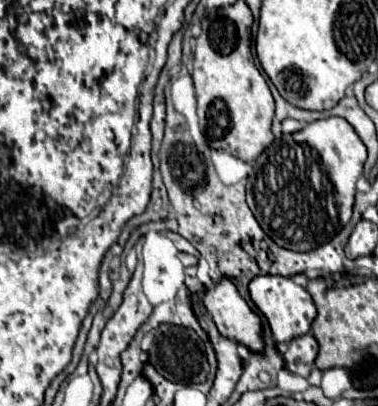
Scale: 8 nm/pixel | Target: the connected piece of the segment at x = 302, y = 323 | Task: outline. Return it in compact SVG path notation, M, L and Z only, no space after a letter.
M258 275L250 281L250 299L260 309L260 313L268 319L270 331L276 343L288 343L294 337L306 335L310 331L310 325L316 317L316 307L312 303L312 297L308 291L296 283L292 283L288 277L280 275Z

